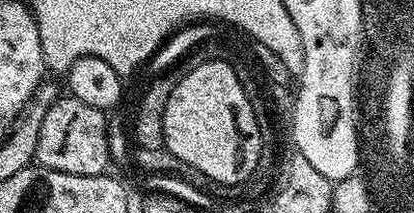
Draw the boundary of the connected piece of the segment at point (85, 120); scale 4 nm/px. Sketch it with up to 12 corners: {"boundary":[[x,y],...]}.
{"boundary":[[58,96],[39,127],[36,164],[102,176],[106,110]]}

